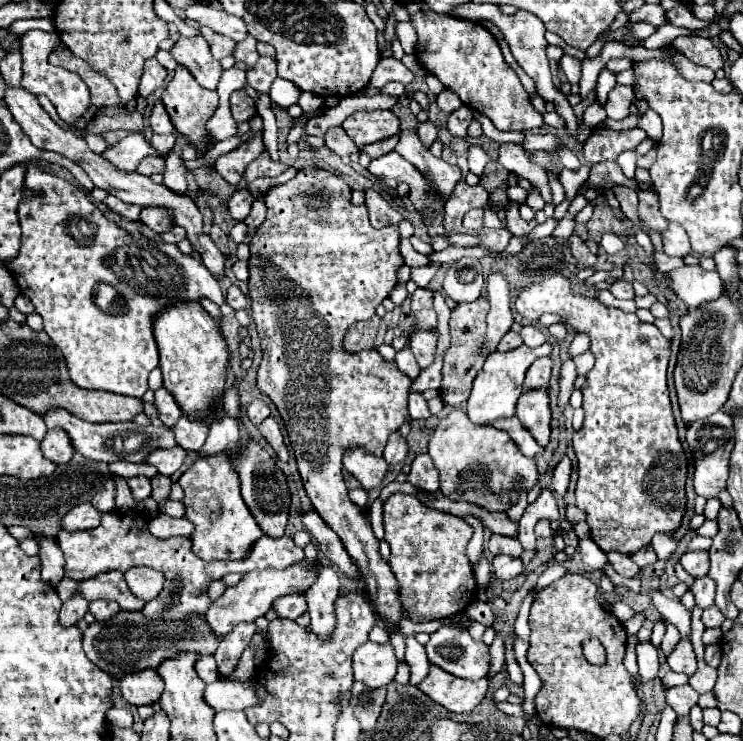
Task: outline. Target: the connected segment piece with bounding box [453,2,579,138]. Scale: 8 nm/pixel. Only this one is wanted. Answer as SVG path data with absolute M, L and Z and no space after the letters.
M473 2L455 8L453 16L467 18L467 20L475 20L475 22L479 22L479 20L491 20L493 24L497 24L499 30L503 32L505 40L509 42L511 52L513 52L513 58L517 60L517 64L533 78L537 92L539 92L545 100L549 100L549 102L555 104L555 112L565 120L567 132L569 132L573 138L577 138L577 134L579 134L579 120L577 120L571 104L567 102L567 96L553 84L553 78L551 78L551 72L549 72L549 60L547 60L547 56L545 56L545 46L547 46L547 42L545 42L545 28L543 28L543 22L541 22L537 16L533 16L531 12L523 12L523 10L519 10L519 12L513 14L513 16L507 16L507 14L501 14L499 8L491 8L491 6L485 6L485 4L473 4Z

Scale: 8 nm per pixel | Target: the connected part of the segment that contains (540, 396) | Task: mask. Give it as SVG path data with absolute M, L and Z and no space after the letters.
M547 388L523 392L517 404L517 418L539 442L539 446L547 446L551 434L551 408Z

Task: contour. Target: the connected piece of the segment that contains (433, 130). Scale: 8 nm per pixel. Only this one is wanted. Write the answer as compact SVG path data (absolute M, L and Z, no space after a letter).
M425 120L417 126L417 132L419 132L419 138L423 138L423 144L427 144L427 148L433 144L433 140L437 138L437 126L435 122L431 120Z

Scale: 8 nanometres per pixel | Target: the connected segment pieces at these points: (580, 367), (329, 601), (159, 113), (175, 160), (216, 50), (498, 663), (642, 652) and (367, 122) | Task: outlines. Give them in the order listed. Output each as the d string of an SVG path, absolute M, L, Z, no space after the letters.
M587 350L587 352L583 352L583 354L579 354L579 356L575 356L573 358L573 362L575 362L575 366L577 366L577 374L579 376L583 376L583 374L587 374L591 368L593 368L593 354Z
M319 566L319 578L305 592L311 616L311 632L321 640L331 640L335 632L335 600L339 596L339 578L329 566Z
M157 100L151 108L151 116L149 116L149 124L151 124L151 130L155 134L171 134L175 128L171 124L171 120L167 118L167 110L163 106L161 100Z
M177 136L177 144L175 150L171 152L171 156L165 158L165 172L163 172L163 184L167 184L167 188L171 188L173 192L185 192L187 194L187 180L185 180L185 166L183 166L183 158L179 156L179 150L187 146L187 142L183 140L183 136Z
M201 26L201 34L203 34L203 38L209 42L211 54L213 54L217 60L233 54L233 50L235 50L235 46L237 46L237 42L233 42L233 40L227 38L227 36L221 36L221 34L213 32L213 30L207 28L207 26Z
M499 636L495 638L489 652L491 652L491 668L489 668L487 678L491 680L493 676L497 676L503 670L503 664L505 664L505 646L503 646L503 640Z
M637 640L635 652L637 652L637 664L643 682L657 678L659 660L657 660L657 648L651 644L651 640Z
M391 110L355 112L343 122L345 132L357 146L373 144L399 132L399 118Z

